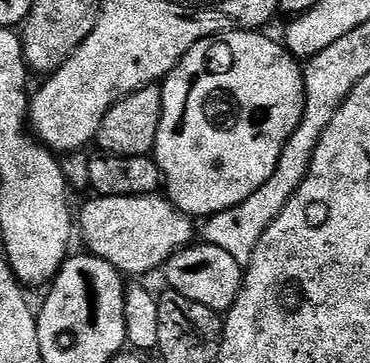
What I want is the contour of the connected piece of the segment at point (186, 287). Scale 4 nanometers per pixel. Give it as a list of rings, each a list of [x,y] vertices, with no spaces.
[[[192,243],[186,249],[179,249],[167,260],[161,270],[161,276],[167,280],[167,289],[185,295],[185,299],[193,299],[193,303],[201,303],[201,307],[209,307],[217,314],[226,314],[233,307],[237,295],[243,286],[245,269],[229,255],[229,251],[221,251],[221,247],[213,247],[206,243]]]

